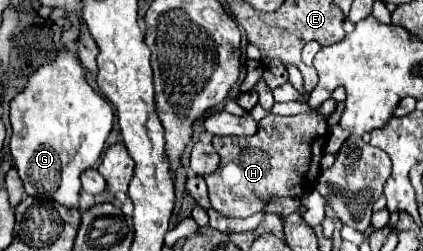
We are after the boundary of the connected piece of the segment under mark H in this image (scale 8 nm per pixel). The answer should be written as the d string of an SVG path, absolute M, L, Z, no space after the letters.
M312 112L292 116L269 114L260 120L254 136L214 136L212 146L220 154L220 168L206 176L212 206L224 216L248 218L260 212L274 196L302 198L316 184L326 138L326 118Z

